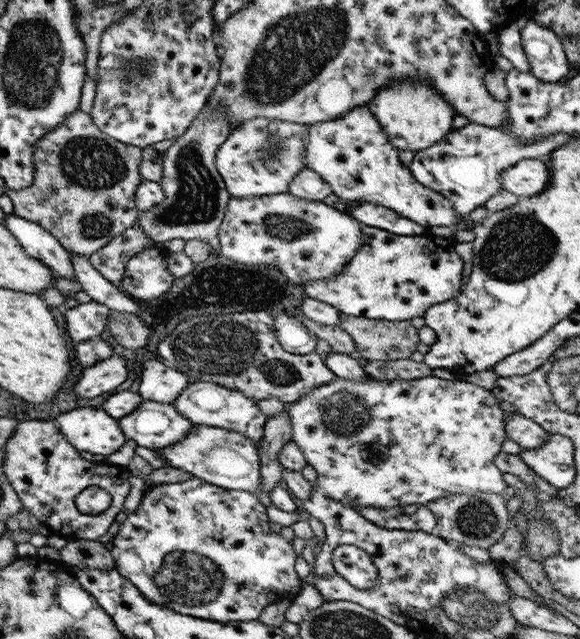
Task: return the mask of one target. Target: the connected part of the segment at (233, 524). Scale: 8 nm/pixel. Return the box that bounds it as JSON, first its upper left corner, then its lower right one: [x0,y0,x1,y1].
[110,477,303,623]

